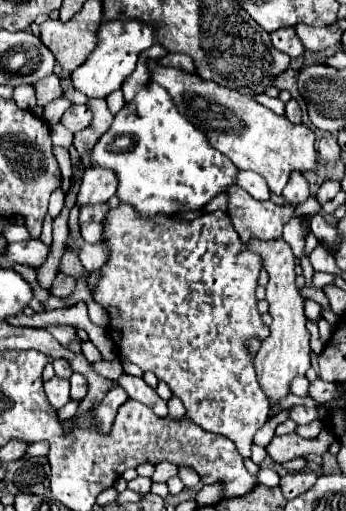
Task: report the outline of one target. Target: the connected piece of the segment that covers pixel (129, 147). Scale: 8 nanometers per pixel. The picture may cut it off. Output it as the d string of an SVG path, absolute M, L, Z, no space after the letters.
M147 83L137 93L137 97L131 103L125 103L125 107L115 115L109 131L95 143L91 151L91 165L115 171L119 179L115 195L121 203L131 205L141 219L199 211L211 197L221 193L227 185L233 185L237 175L237 167L229 163L223 153L213 149L197 127L193 127L183 115L179 115L169 93L157 83Z

